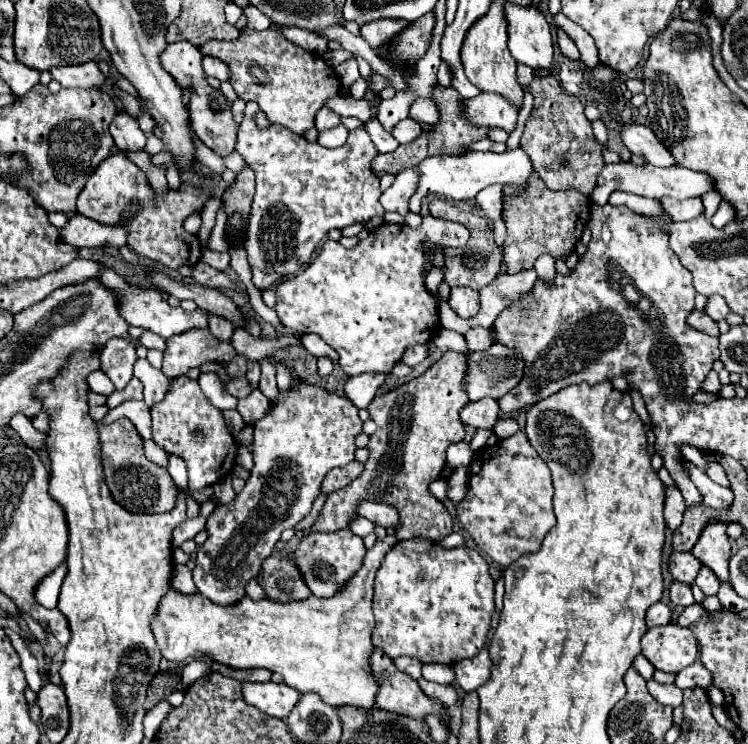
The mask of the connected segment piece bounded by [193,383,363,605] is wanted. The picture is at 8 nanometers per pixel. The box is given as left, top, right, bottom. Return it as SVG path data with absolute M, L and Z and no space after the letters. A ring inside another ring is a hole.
M299 383L291 387L287 395L279 395L277 401L271 403L271 413L253 425L255 465L251 469L251 477L231 503L217 505L207 517L205 531L209 537L205 547L199 547L193 569L193 583L201 595L219 605L233 605L245 595L245 583L257 577L261 563L273 553L273 547L279 541L283 529L295 527L295 523L299 523L311 511L323 477L333 467L345 467L349 461L353 461L355 437L361 433L361 425L363 421L357 415L357 407L353 407L349 399L327 393L317 385Z

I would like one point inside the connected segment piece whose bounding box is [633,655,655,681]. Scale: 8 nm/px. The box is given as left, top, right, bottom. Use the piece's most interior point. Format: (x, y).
(645, 669)

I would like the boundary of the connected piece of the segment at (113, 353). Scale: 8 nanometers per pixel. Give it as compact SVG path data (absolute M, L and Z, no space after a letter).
M130 327L127 339L109 339L99 353L101 371L113 381L117 391L123 391L133 377L133 365L137 359L133 339L139 338L144 331L141 327Z

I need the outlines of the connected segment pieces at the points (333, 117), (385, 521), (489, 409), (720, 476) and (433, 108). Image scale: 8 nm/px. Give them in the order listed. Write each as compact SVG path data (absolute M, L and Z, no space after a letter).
M321 107L321 111L317 111L317 115L315 115L317 131L325 131L335 125L339 125L339 115L335 111L329 111L327 107Z
M361 501L357 505L357 515L381 527L397 527L399 523L399 513L393 511L391 505L381 505L381 503L371 503L371 501Z
M479 399L475 403L467 403L459 417L465 425L471 425L475 429L493 429L499 419L499 405L495 399Z
M703 453L705 457L707 457L707 475L709 475L709 479L713 479L715 483L719 483L719 485L723 485L723 487L729 487L729 481L727 481L727 475L725 475L725 471L723 471L723 467L715 461L715 455L713 453Z
M417 99L411 105L409 115L413 119L421 119L425 123L439 123L439 109L437 109L437 105L435 105L433 99Z

